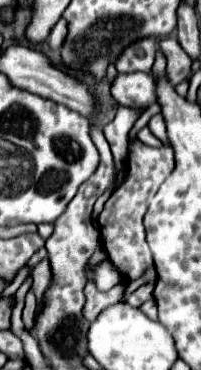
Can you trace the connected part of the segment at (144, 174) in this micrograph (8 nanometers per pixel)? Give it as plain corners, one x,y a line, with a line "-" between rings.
137,138
129,142
125,180
113,190
99,216
103,246
109,254
109,260
113,260
117,270
128,281
140,278
147,268
153,266
153,254
145,240
143,216
148,211
149,197
157,193
158,188
167,180
167,176
173,172
173,168
175,168
175,158
171,146
163,144
159,148
151,148

